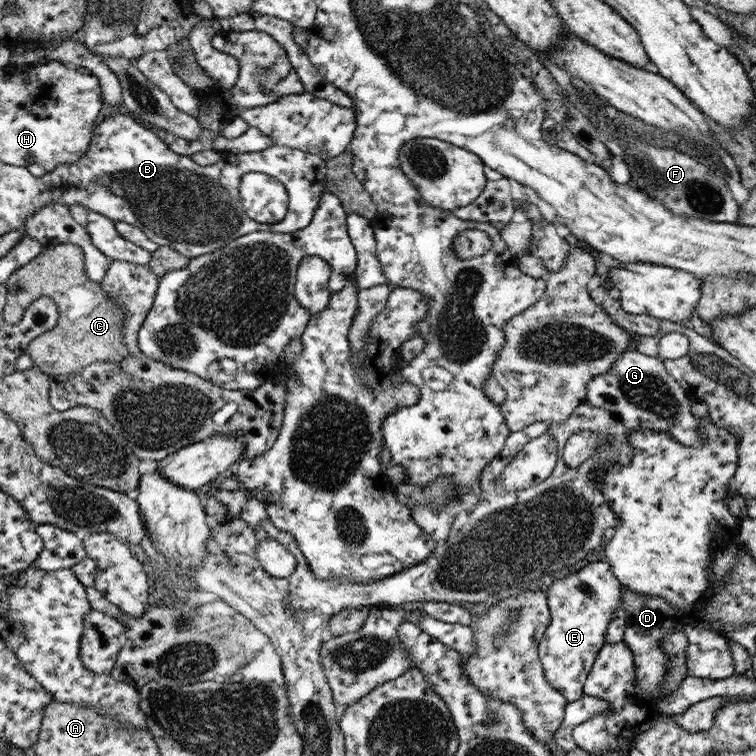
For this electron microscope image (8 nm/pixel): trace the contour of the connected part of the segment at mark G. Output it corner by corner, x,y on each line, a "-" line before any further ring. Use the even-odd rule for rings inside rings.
634,348
616,360
604,375
592,378
587,385
586,402
606,408
627,429
657,430
673,436
682,446
699,446
701,420
691,411
691,400
670,376
660,358
646,356

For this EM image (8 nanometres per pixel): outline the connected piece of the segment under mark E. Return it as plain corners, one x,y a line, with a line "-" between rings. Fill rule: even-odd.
608,561
585,562
574,573
555,579
547,592
551,621
537,643
546,680
568,703
580,700
598,651
605,645
605,634
615,610
622,604
620,581

